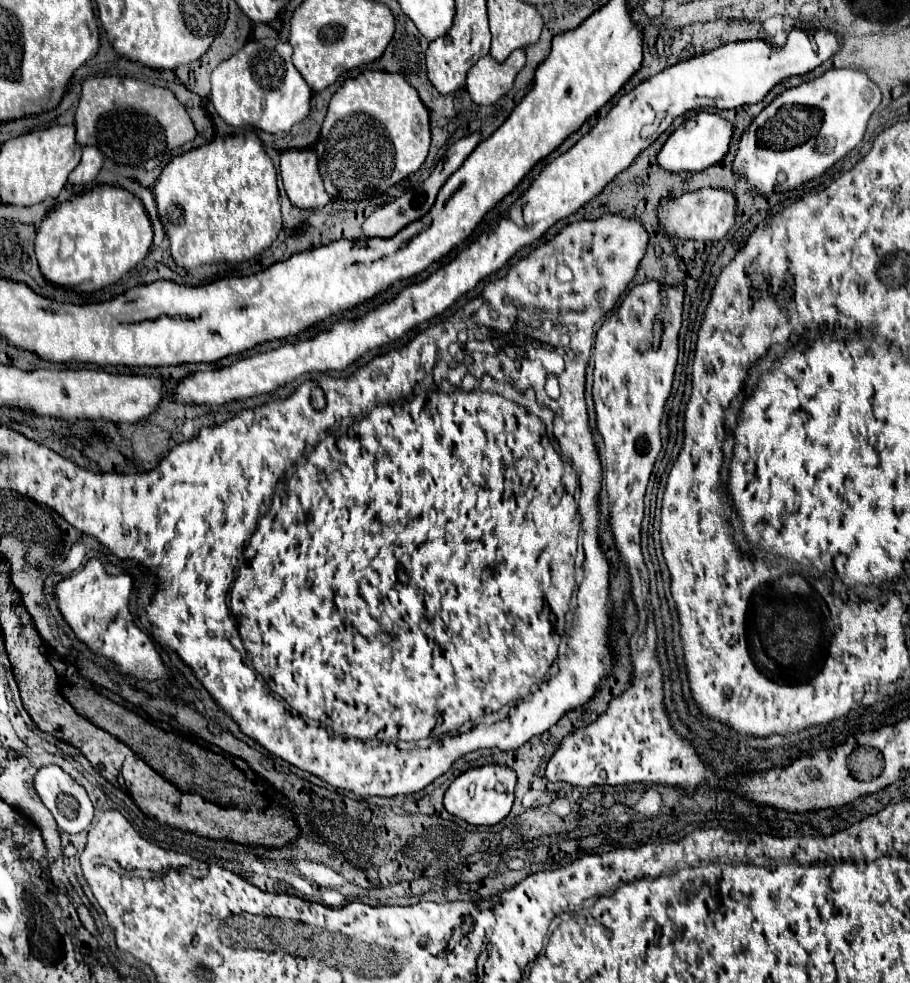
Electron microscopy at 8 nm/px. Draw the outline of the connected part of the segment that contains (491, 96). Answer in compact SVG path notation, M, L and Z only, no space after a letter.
M513 52L505 62L497 62L491 56L481 58L467 74L467 92L475 104L491 106L501 100L515 82L515 76L525 66L525 52Z

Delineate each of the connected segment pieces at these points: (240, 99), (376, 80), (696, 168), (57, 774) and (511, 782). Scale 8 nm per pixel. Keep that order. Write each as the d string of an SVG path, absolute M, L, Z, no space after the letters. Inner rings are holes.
M249 40L239 52L229 60L221 62L211 74L211 102L219 118L229 126L251 126L269 134L289 132L293 124L309 114L311 88L305 84L303 76L291 64L291 46L279 40Z
M367 70L355 78L349 78L331 98L327 116L315 142L315 154L319 158L319 172L325 182L325 190L331 198L341 200L369 200L383 194L387 188L405 180L421 168L431 144L429 112L415 88L407 84L401 74L387 74Z
M709 112L693 114L667 138L667 142L659 150L657 164L667 172L701 172L703 168L717 164L727 154L731 132L733 132L731 122L723 120L721 116Z
M43 766L35 776L35 790L41 802L53 814L59 830L77 834L93 820L93 804L83 786L79 786L59 766Z
M487 764L479 768L471 768L463 772L445 792L445 808L457 818L463 818L469 824L475 826L493 826L501 822L513 806L515 800L515 786L517 786L517 774L509 766L501 764Z

